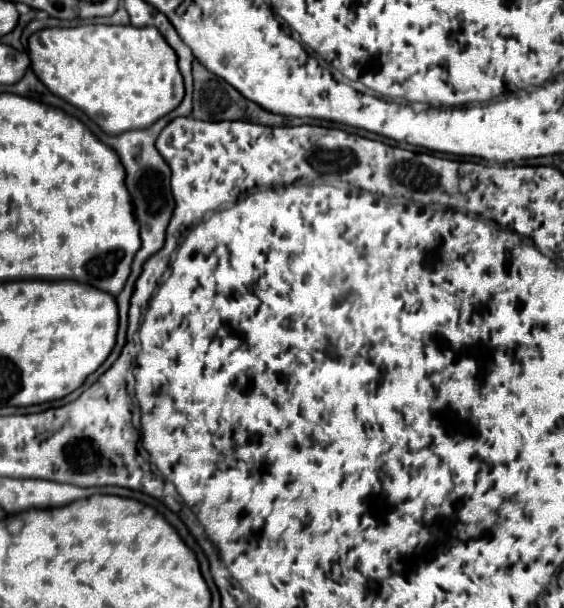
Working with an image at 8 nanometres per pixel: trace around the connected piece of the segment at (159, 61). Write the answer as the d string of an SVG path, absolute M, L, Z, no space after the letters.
M155 26L45 28L29 38L29 52L37 78L55 96L81 108L107 134L147 128L175 110L185 96L177 54Z

